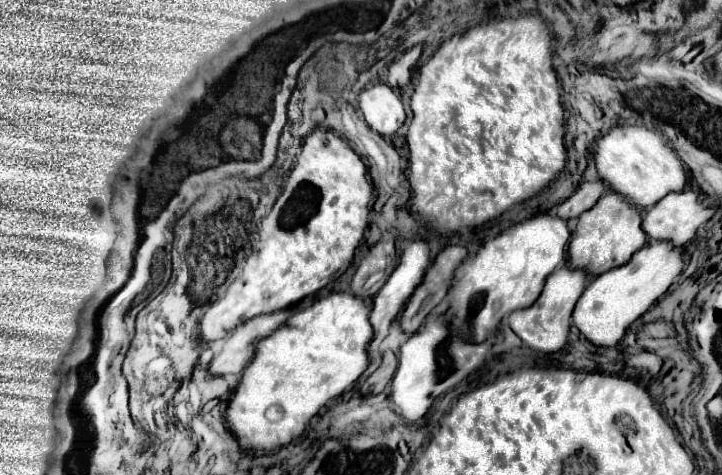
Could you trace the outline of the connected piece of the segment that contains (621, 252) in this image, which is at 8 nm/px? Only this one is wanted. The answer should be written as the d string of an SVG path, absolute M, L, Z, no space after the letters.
M606 191L598 199L596 207L592 207L590 211L584 211L584 215L580 215L574 237L570 239L568 251L566 251L568 253L568 265L572 269L588 271L588 275L592 279L592 277L606 273L608 269L614 269L614 267L628 263L630 257L640 247L646 245L646 235L642 233L640 219L642 219L642 211L632 207L618 193Z

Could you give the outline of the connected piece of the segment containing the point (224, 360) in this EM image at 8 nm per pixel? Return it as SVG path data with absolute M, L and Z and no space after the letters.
M278 311L272 315L258 315L256 319L248 319L240 327L236 327L224 341L220 353L208 365L208 373L212 377L238 375L244 371L248 359L252 359L252 351L264 335L276 331L284 319L288 319L288 311Z

